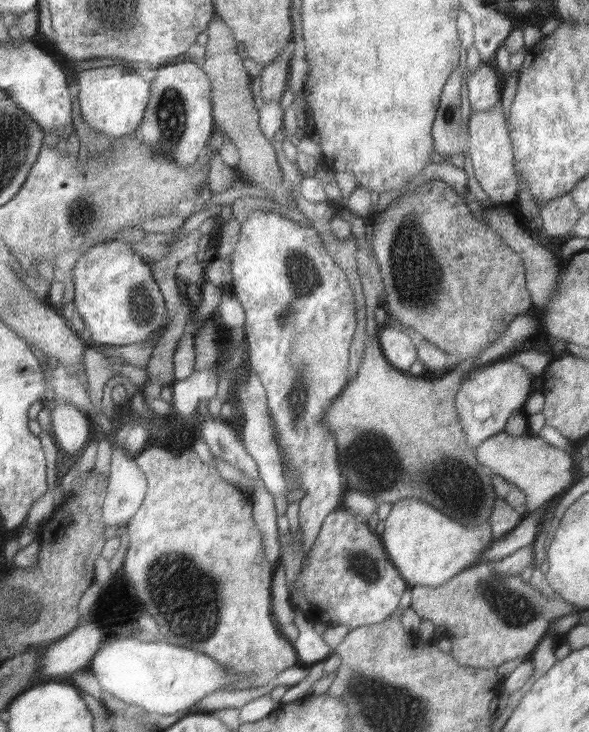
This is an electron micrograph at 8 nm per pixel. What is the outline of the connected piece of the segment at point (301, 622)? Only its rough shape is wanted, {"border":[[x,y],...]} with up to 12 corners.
{"border":[[300,613],[300,638],[295,643],[303,665],[313,666],[336,654],[314,626]]}

